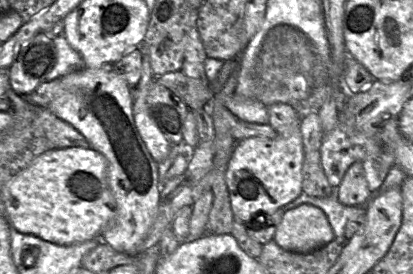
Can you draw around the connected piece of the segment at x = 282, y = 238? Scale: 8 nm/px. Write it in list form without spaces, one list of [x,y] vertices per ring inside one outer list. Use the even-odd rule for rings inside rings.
[[[301,205],[285,213],[273,241],[287,251],[314,252],[335,240],[325,213],[318,207]]]

